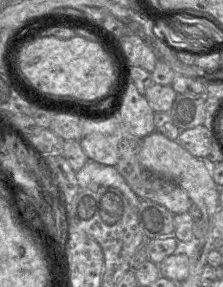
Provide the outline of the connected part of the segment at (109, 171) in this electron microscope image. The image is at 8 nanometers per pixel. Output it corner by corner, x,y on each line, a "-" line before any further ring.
89,160
84,167
76,172
76,178
80,188
111,186
119,189
137,212
141,198
130,188
115,166

